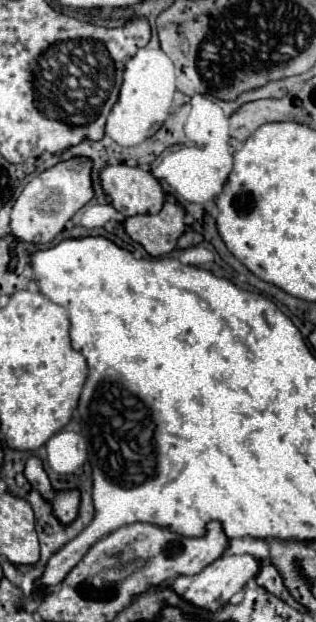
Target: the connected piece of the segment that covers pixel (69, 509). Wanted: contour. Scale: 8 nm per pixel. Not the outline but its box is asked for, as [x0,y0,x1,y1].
[52,490,80,524]

